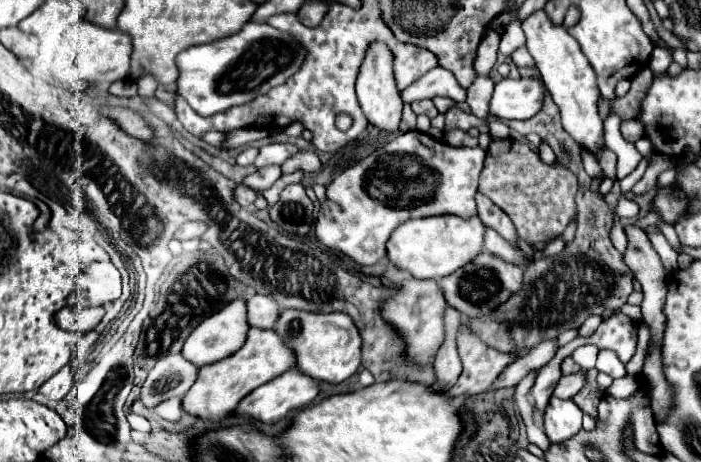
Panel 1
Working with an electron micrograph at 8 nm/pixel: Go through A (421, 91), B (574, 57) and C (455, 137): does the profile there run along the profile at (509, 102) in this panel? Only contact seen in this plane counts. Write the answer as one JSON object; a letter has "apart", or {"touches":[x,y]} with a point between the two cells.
{"A":"apart","B":{"touches":[541,82]},"C":"apart"}

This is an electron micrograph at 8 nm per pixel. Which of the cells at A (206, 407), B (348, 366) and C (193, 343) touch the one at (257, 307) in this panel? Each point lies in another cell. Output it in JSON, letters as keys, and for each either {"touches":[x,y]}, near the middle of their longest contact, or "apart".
{"A":{"touches":[261,327]},"B":{"touches":[277,319]},"C":{"touches":[246,314]}}

